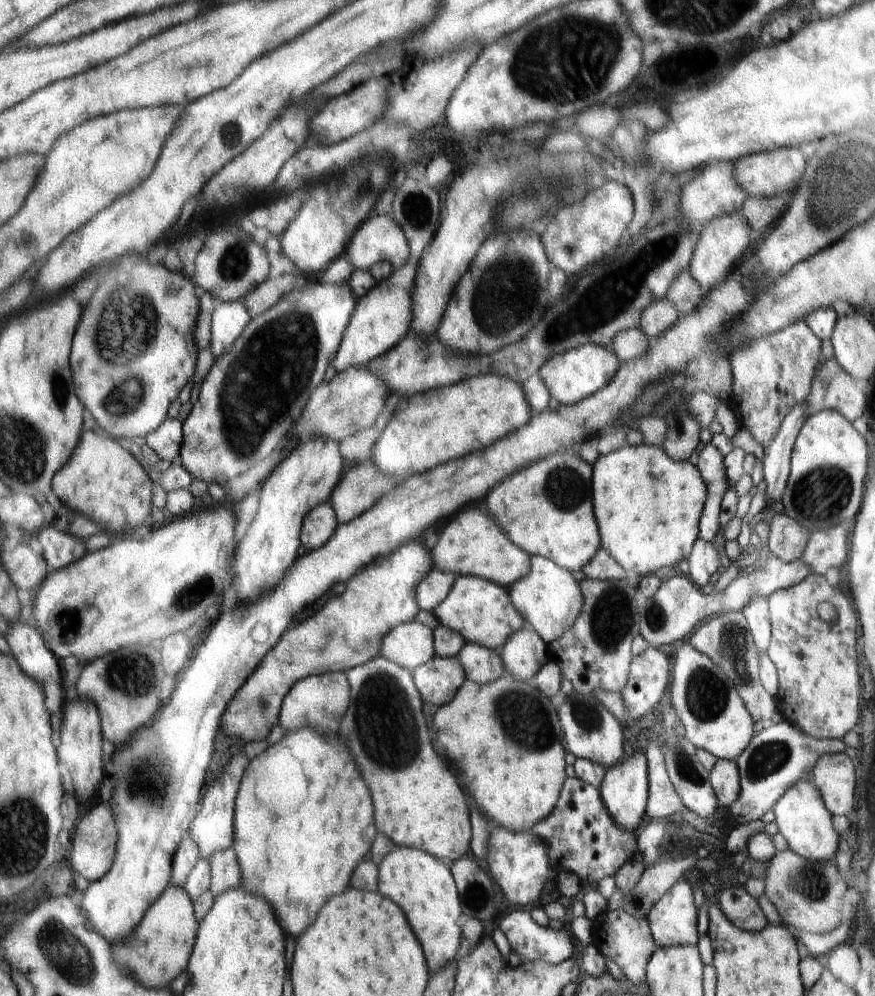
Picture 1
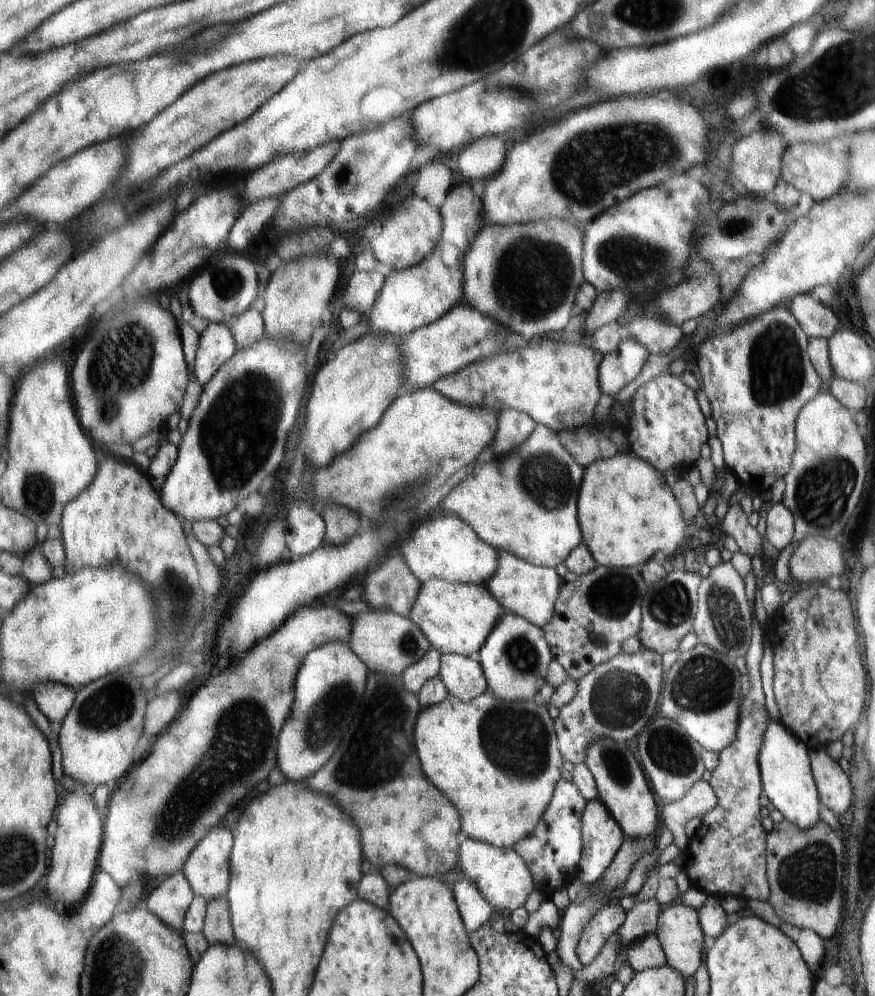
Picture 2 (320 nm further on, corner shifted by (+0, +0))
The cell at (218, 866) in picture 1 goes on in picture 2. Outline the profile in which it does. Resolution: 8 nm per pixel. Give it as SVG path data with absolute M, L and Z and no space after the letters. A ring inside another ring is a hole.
M226 896L207 903L202 931L210 945L233 945L236 935L233 933L232 914Z

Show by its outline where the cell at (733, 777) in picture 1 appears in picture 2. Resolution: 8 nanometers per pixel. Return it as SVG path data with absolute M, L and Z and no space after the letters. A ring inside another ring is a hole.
M702 779L697 782L690 793L680 801L674 801L662 806L662 822L664 828L668 828L674 835L674 843L681 849L687 845L684 826L696 816L704 817L718 802L710 782Z

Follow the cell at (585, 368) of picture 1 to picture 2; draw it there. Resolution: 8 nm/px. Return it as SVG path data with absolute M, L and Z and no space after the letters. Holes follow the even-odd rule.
M538 338L538 342L530 340L516 350L498 354L488 362L474 362L474 366L466 366L462 374L451 374L442 378L436 390L442 390L446 398L454 398L454 402L462 402L464 406L490 406L490 410L512 408L528 414L538 424L550 427L560 434L561 430L572 430L594 424L594 410L602 394L600 390L599 368L604 355L579 342L560 342Z

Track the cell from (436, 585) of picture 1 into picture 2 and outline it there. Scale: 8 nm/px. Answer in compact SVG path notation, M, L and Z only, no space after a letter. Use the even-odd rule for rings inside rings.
M398 552L386 558L376 570L372 570L362 586L362 598L371 608L392 611L408 617L420 594L420 580L408 564L398 558Z

